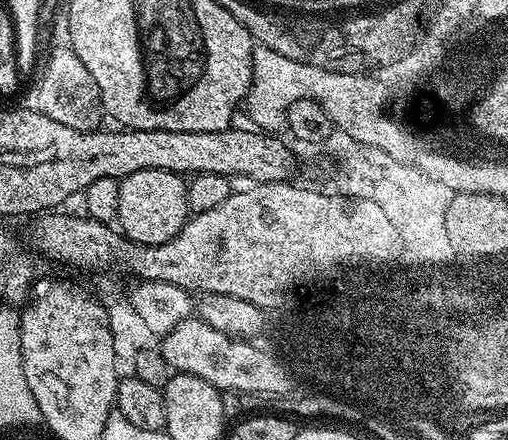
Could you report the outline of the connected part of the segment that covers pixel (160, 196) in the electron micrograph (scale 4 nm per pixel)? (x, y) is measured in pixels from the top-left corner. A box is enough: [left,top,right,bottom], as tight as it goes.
[115,170,190,244]

